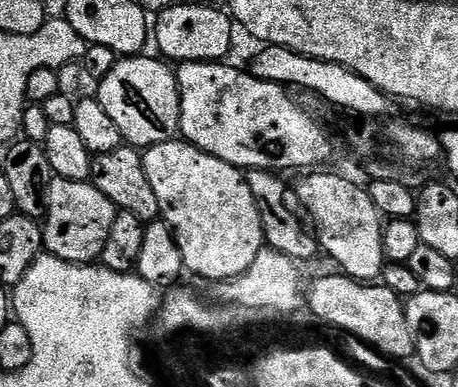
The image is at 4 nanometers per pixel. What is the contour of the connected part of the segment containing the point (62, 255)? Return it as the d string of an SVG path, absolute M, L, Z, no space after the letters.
M55 177L50 184L48 207L42 225L42 243L45 252L51 257L73 261L76 265L94 263L101 258L112 231L112 223L120 212L90 181L69 181Z

